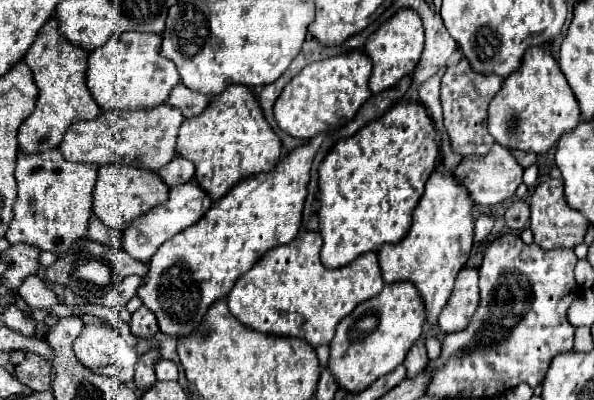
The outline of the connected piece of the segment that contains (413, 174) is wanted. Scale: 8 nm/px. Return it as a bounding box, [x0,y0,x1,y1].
[318,102,440,268]

